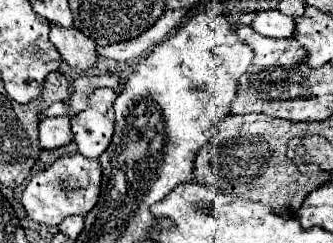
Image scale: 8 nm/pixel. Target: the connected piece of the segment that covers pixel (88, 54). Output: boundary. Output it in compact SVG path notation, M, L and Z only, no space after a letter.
M52 24L50 42L56 46L62 60L76 70L86 70L96 62L96 52L94 52L96 42L84 36L76 28L60 28Z

